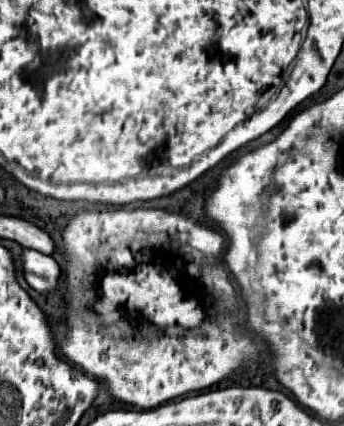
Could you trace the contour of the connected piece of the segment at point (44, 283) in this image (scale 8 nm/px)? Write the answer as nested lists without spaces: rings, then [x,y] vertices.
[[[24,249],[24,277],[28,285],[38,293],[50,293],[58,287],[60,267],[52,257],[32,249]]]

